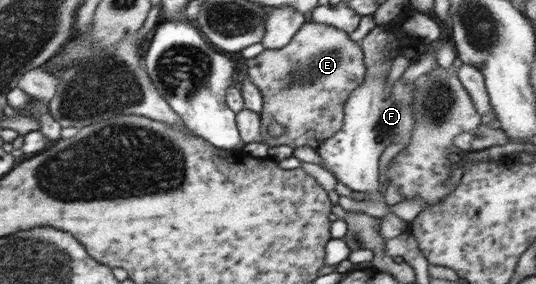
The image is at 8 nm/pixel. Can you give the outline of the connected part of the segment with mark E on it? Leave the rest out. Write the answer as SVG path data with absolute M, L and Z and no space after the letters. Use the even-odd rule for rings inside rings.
M312 21L304 22L284 47L281 47L280 49L265 49L255 57L248 58L246 60L247 78L258 88L258 91L262 93L262 109L259 111L259 123L261 124L262 133L260 134L260 137L258 137L257 141L254 141L254 144L263 143L263 145L267 145L267 147L289 145L292 148L308 145L308 147L315 149L320 143L324 143L324 141L331 138L332 134L335 134L336 131L343 126L342 107L344 107L344 104L346 103L348 94L362 83L365 69L366 66L363 63L362 46L358 42L350 40L347 32ZM270 123L278 123L278 125L282 125L282 127L284 127L280 136L270 136L268 134L266 128Z

